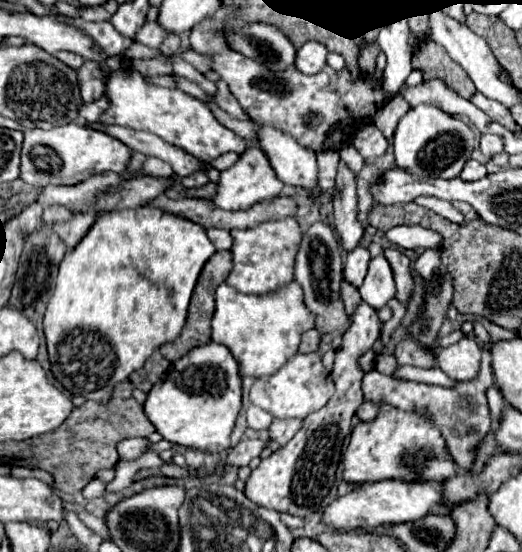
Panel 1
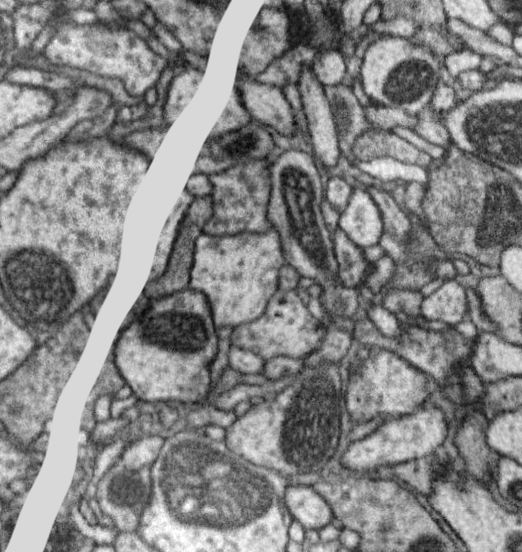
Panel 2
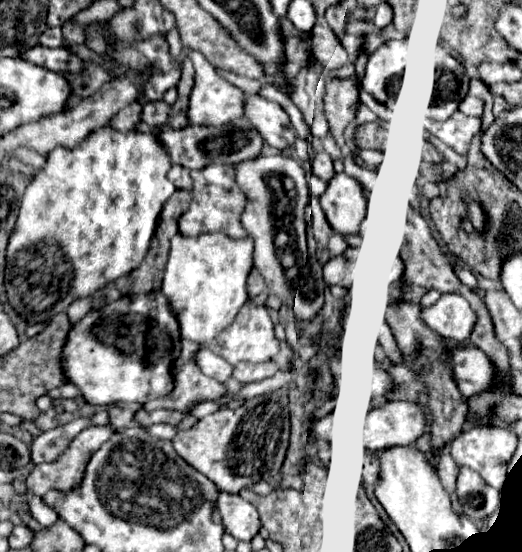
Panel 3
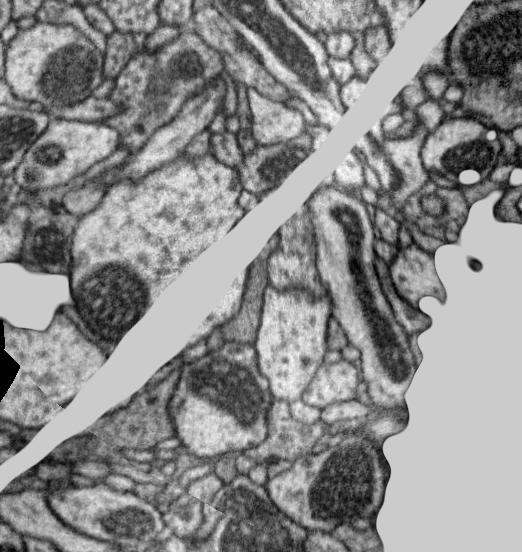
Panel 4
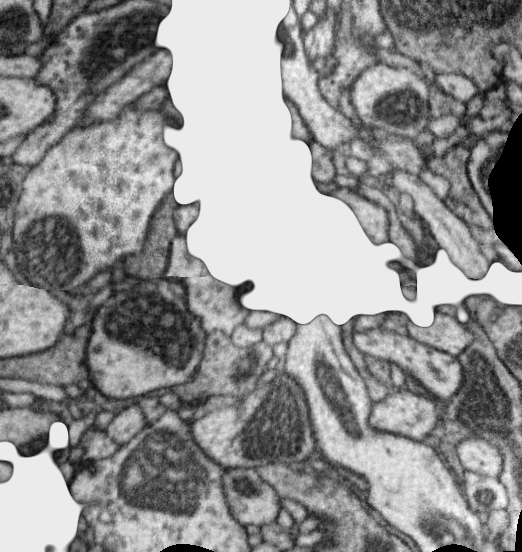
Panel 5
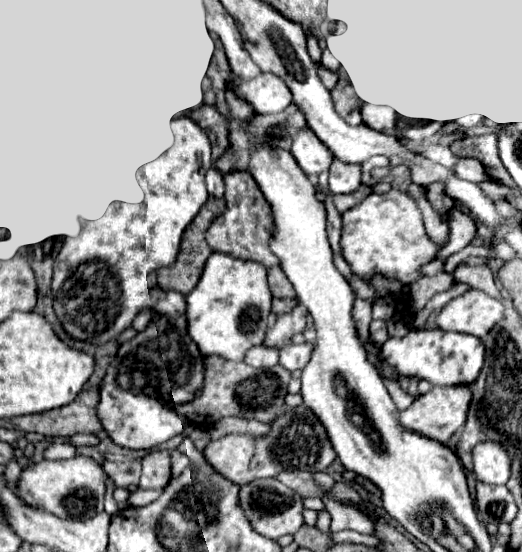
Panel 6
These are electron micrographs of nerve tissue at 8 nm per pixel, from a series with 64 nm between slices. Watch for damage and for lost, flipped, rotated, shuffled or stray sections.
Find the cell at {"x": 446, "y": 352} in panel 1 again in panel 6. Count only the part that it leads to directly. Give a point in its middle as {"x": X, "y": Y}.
{"x": 473, "y": 313}

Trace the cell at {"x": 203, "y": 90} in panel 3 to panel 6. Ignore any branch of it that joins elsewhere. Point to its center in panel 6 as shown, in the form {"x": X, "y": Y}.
{"x": 269, "y": 94}

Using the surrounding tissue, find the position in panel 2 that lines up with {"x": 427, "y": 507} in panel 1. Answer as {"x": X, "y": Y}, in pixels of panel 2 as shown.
{"x": 431, "y": 444}

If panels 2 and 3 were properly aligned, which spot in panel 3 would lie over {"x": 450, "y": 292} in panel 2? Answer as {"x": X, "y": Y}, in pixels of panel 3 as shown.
{"x": 452, "y": 305}

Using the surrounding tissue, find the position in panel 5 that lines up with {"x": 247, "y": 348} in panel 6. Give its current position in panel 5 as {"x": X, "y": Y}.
{"x": 237, "y": 324}

